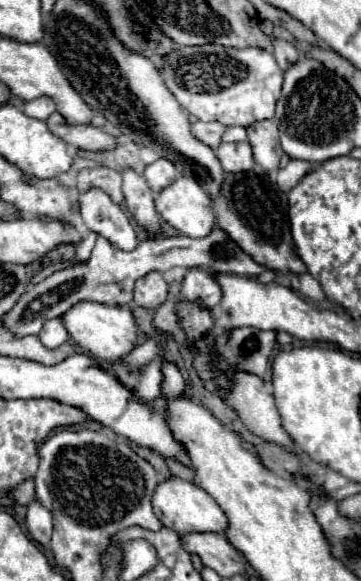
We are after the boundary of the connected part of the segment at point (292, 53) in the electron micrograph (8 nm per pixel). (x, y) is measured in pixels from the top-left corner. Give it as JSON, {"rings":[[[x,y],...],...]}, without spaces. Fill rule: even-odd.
{"rings":[[[273,40],[273,46],[275,46],[275,60],[281,70],[287,70],[287,66],[291,66],[291,62],[297,62],[301,58],[299,52],[295,50],[295,46],[285,40]]]}

